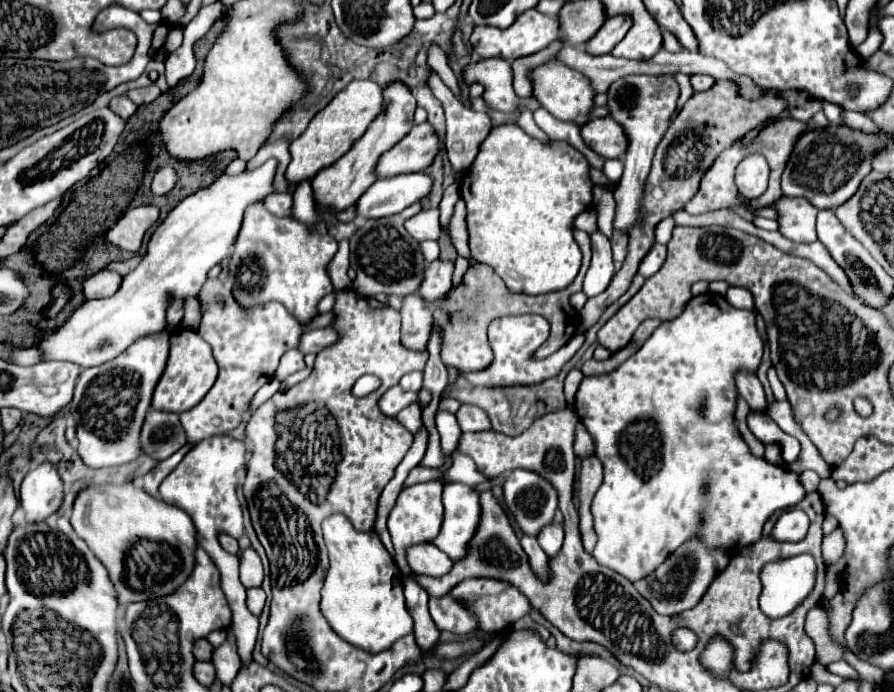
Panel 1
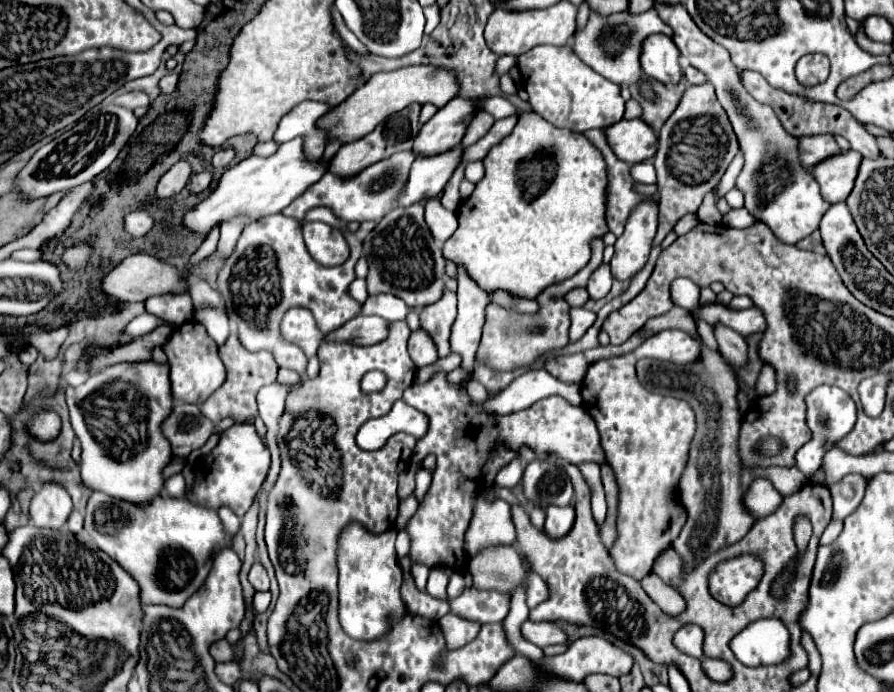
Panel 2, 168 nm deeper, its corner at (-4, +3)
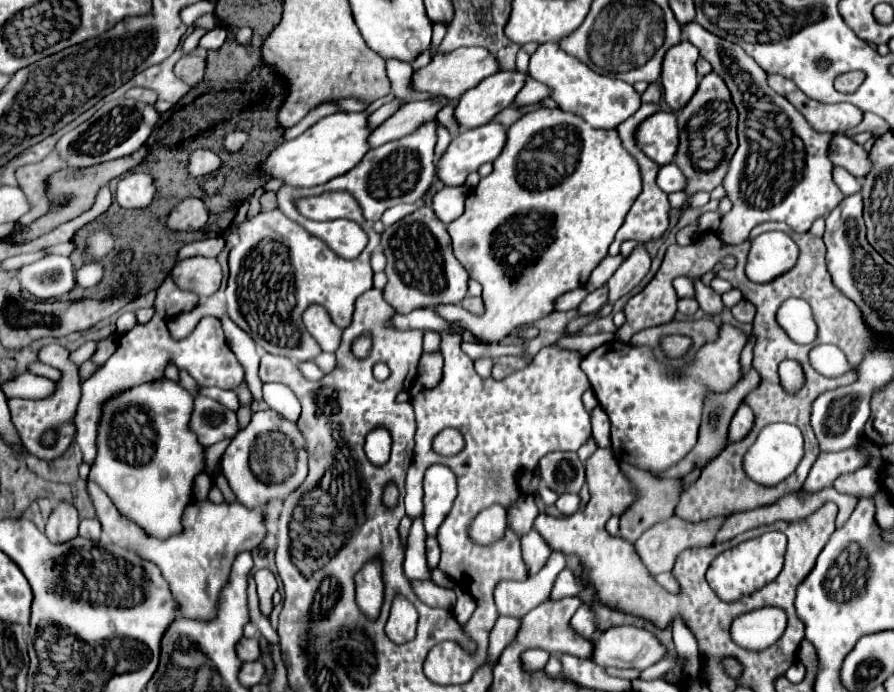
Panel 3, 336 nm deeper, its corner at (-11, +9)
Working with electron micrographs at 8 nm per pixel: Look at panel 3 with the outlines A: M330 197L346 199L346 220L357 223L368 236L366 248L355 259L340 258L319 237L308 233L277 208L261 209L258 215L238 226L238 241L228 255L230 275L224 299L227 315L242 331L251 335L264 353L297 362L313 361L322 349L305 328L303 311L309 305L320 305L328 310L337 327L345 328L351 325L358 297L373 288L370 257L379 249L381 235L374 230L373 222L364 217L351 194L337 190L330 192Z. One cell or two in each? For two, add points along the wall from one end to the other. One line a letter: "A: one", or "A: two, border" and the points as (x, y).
A: one

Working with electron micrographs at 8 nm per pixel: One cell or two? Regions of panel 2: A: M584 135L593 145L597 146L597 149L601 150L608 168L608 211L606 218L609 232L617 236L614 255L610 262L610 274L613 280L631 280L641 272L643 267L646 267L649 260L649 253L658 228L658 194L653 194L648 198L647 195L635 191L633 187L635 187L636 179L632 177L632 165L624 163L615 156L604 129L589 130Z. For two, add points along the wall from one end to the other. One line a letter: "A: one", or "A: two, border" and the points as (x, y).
A: two, border (648, 198), (631, 213), (624, 225), (624, 231), (617, 238)

